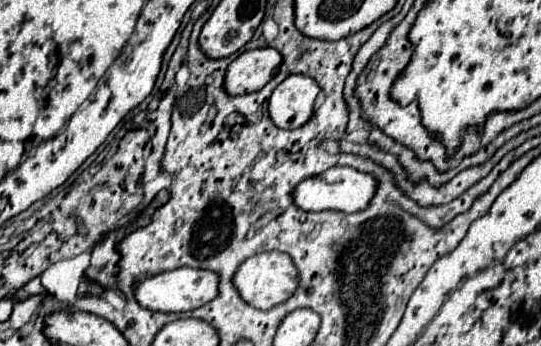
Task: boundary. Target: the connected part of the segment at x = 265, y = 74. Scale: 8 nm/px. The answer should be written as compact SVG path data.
M274 48L246 50L230 62L224 76L224 92L228 96L242 96L264 88L264 84L278 72L280 64L282 54Z

